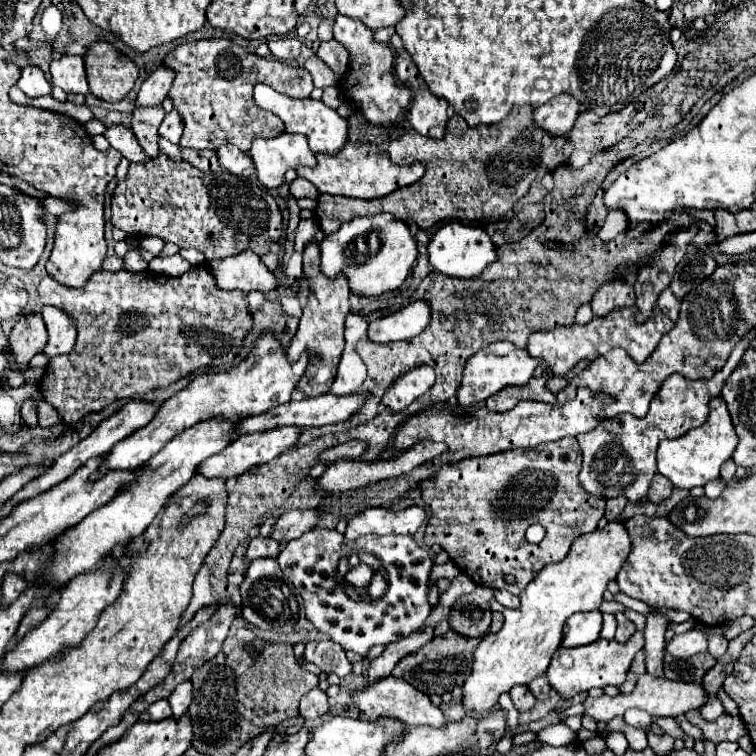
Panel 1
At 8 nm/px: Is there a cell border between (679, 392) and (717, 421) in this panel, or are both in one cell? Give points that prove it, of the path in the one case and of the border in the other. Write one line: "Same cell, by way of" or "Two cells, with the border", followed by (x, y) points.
Two cells, with the border (658, 472), (656, 464), (658, 446), (664, 440), (678, 439), (685, 435), (685, 433), (701, 427), (709, 416), (709, 401), (721, 394)

